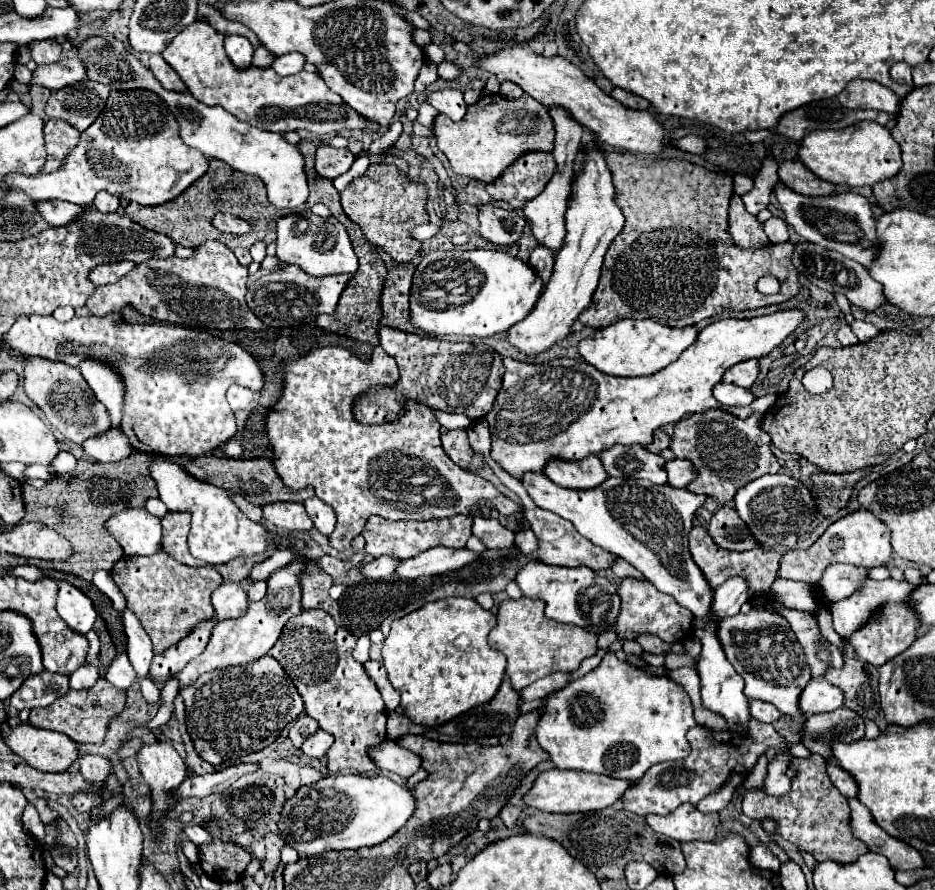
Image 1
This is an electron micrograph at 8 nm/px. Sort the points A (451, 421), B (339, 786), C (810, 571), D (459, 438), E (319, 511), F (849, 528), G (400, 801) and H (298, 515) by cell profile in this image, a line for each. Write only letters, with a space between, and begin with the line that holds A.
A
B G
C F
D
E
H

